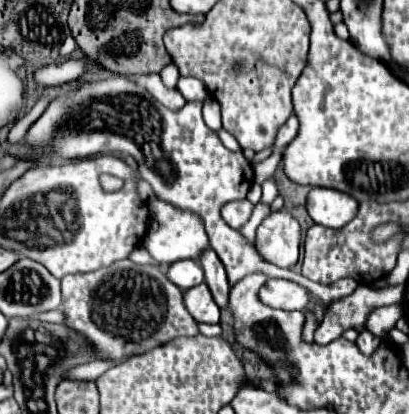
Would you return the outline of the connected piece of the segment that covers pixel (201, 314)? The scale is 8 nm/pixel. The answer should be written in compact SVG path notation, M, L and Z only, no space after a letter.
M199 284L189 288L185 294L185 306L189 314L197 322L207 322L207 324L219 324L219 306L213 304L213 296L209 296L207 284Z

